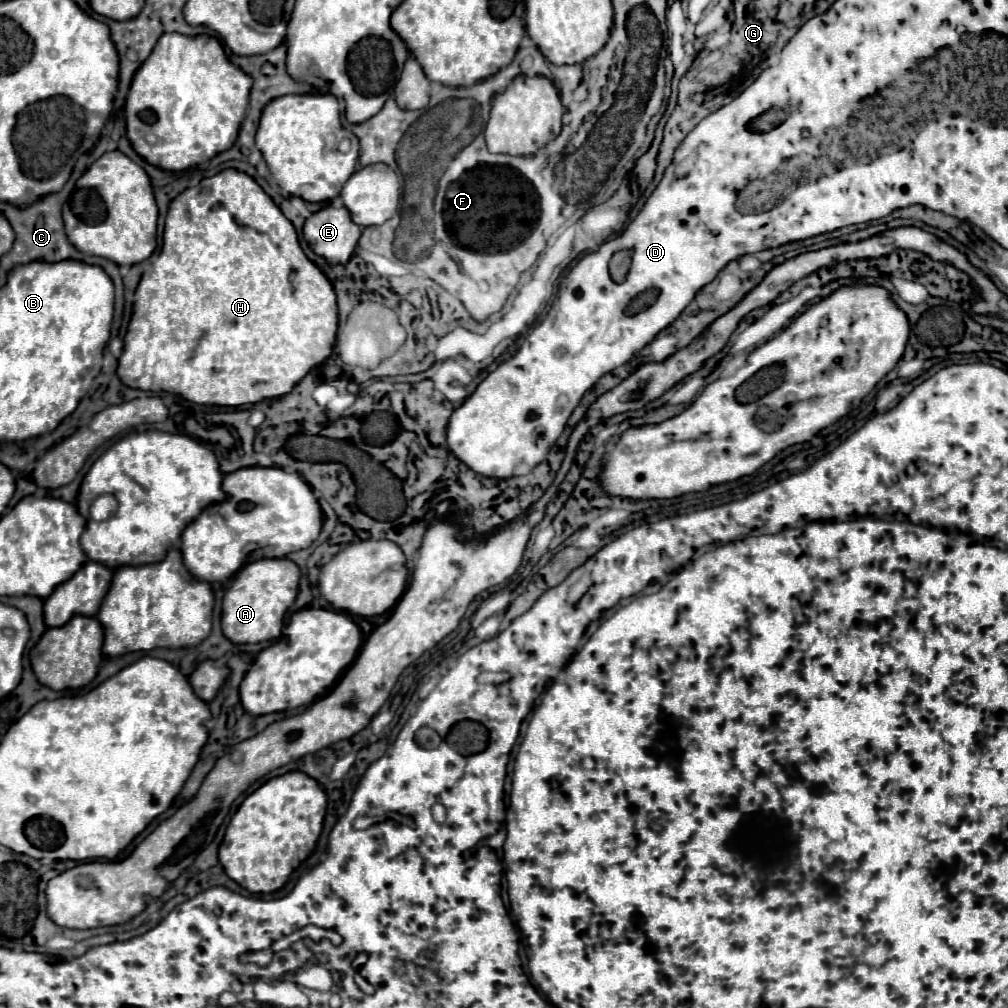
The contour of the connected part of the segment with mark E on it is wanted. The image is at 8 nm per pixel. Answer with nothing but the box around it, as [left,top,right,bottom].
[303,206,361,264]

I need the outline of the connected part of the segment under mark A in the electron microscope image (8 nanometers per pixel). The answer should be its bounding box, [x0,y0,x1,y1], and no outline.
[223,558,299,644]

